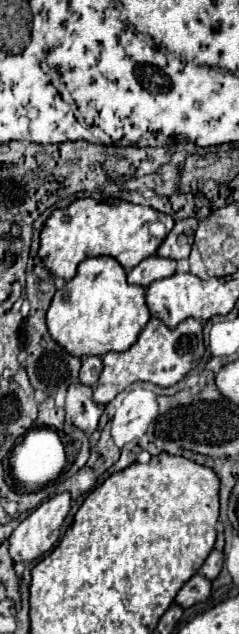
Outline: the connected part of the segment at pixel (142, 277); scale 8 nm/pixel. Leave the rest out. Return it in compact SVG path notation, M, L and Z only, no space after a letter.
M154 254L154 256L148 256L146 260L142 260L136 268L132 268L128 272L128 282L146 288L152 282L168 278L172 274L176 274L176 260L162 258L162 256Z

